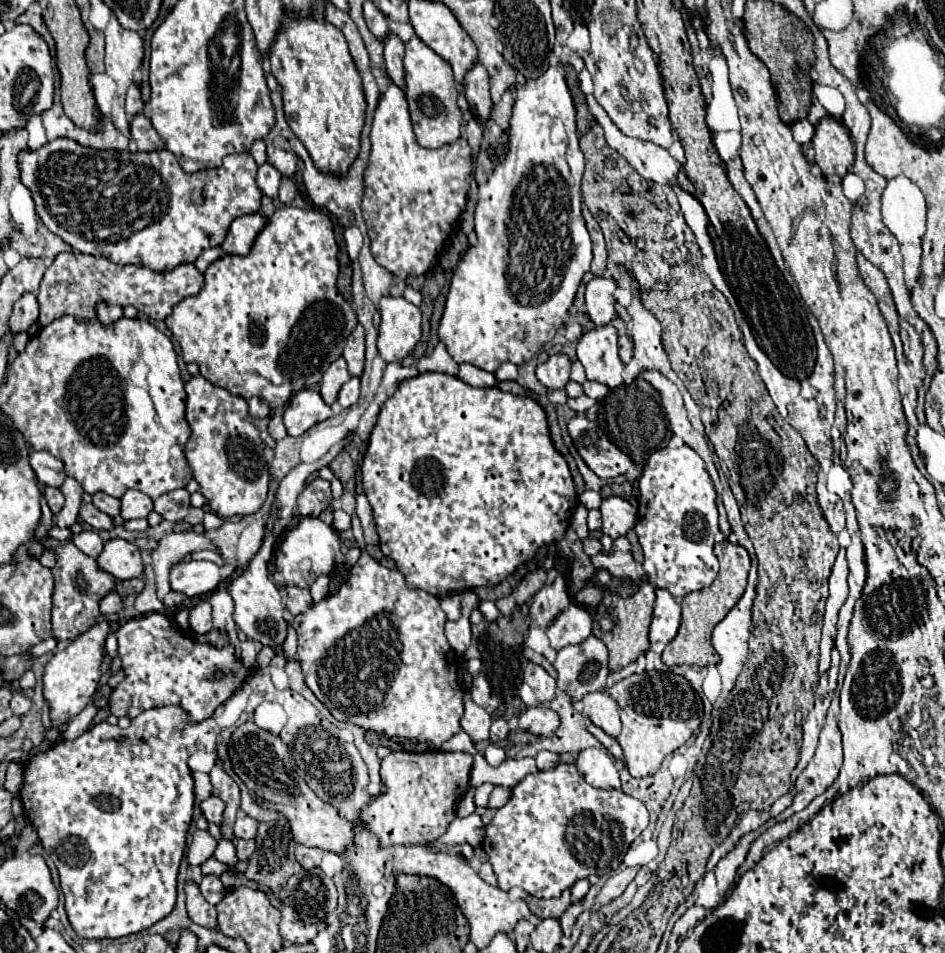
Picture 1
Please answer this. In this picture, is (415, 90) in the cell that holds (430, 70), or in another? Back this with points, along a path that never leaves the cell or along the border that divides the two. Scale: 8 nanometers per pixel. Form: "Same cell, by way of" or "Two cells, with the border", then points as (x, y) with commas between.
Same cell, by way of (415, 86)

